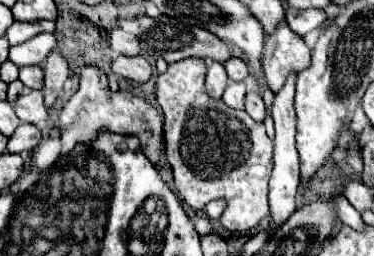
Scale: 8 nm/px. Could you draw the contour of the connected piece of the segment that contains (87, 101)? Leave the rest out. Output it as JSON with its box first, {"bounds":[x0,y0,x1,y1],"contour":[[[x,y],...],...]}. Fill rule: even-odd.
{"bounds":[60,65,164,169],"contour":[[[84,65],[80,71],[80,89],[70,97],[70,101],[64,105],[60,119],[60,141],[62,151],[60,155],[70,155],[78,143],[90,145],[94,139],[98,139],[100,131],[110,131],[118,135],[136,135],[142,143],[144,155],[160,169],[164,153],[164,115],[158,111],[146,97],[138,97],[130,91],[110,91],[108,77],[102,69],[94,65]],[[150,129],[152,135],[146,131]]]}

